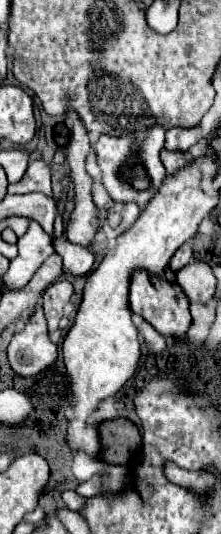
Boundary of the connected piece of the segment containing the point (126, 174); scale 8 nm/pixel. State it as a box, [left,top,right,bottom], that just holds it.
[93,127,167,209]

